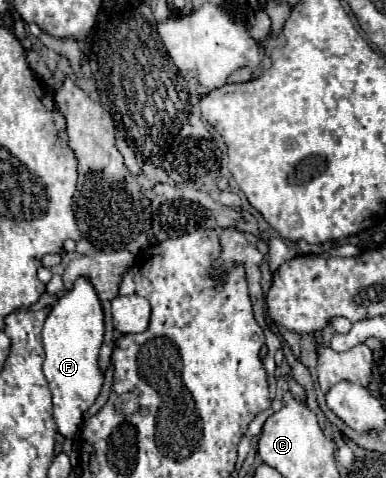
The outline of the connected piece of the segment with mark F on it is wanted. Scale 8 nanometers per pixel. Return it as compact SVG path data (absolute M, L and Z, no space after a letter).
M79 278L75 286L51 308L43 326L45 362L43 372L53 394L53 418L65 438L77 438L83 414L101 394L105 376L99 368L99 350L103 344L103 310L101 302L87 282Z

